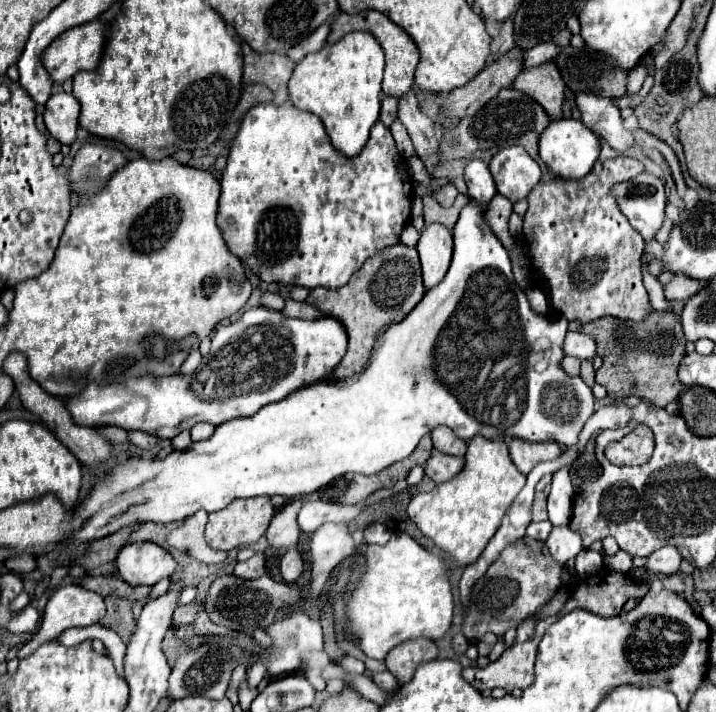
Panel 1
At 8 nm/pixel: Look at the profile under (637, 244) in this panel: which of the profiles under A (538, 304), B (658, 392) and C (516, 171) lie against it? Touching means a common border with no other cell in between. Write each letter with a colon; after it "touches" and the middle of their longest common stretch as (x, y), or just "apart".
A: touches (547, 293)
B: touches (610, 316)
C: touches (531, 189)

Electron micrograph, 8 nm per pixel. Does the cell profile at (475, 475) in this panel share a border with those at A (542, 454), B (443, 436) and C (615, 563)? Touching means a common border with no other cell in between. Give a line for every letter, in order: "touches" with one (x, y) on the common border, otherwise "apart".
A: touches (513, 463)
B: touches (466, 449)
C: apart

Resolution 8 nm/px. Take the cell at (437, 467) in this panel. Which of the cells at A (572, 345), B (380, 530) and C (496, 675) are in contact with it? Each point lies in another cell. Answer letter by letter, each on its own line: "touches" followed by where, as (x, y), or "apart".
A: apart
B: apart
C: apart

